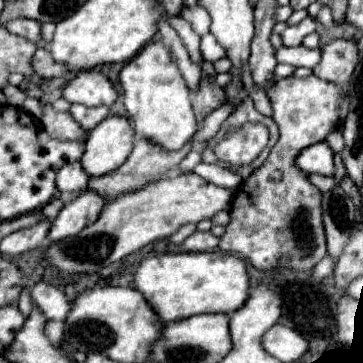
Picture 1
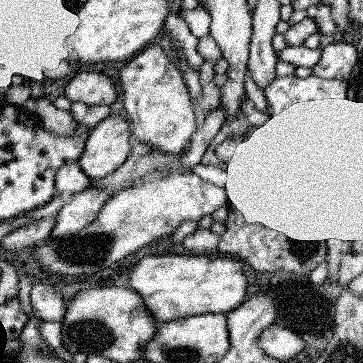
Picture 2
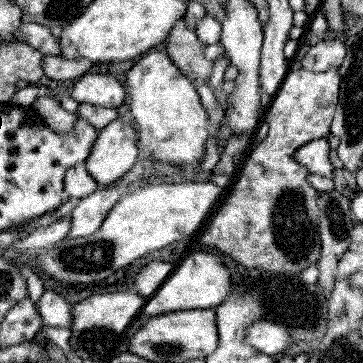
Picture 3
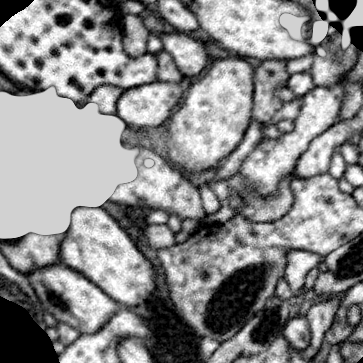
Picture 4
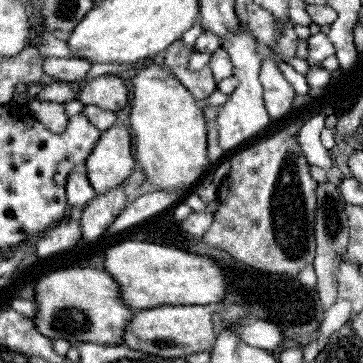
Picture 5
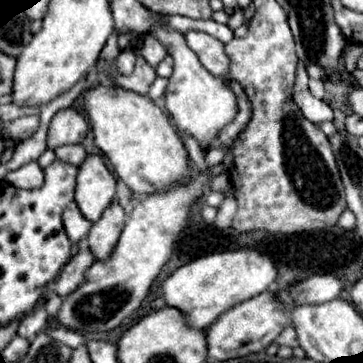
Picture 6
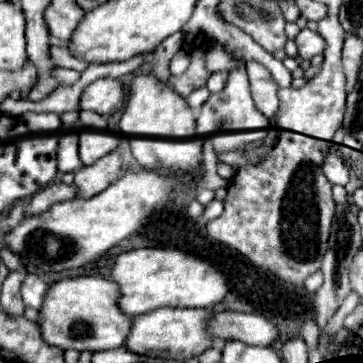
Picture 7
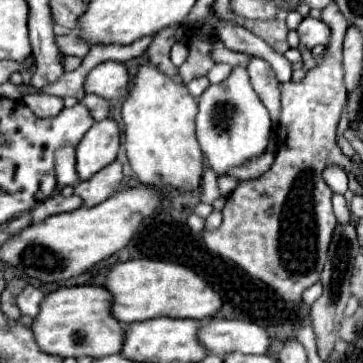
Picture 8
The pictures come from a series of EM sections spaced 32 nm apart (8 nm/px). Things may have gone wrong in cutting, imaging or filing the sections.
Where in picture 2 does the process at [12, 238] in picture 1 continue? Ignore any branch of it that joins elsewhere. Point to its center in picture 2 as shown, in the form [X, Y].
[33, 234]

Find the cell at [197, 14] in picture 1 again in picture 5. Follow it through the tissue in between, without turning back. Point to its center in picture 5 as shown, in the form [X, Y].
[208, 43]

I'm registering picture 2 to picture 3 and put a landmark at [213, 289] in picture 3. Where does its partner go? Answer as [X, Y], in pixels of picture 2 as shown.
[226, 295]

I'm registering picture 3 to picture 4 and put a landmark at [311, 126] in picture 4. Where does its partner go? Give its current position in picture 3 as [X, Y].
[248, 58]

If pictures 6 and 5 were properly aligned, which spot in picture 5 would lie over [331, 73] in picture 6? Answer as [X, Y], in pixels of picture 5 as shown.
[348, 129]

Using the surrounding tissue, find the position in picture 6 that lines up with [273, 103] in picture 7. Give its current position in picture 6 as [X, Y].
[226, 63]

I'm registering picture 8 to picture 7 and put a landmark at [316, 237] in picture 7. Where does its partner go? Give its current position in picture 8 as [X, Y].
[315, 248]

